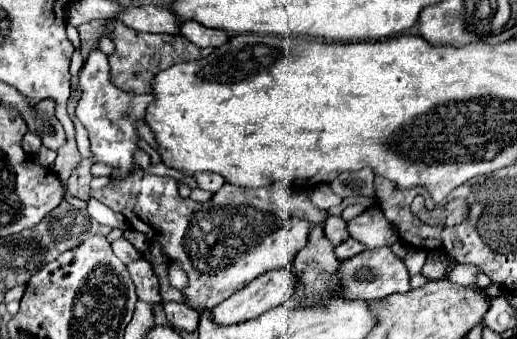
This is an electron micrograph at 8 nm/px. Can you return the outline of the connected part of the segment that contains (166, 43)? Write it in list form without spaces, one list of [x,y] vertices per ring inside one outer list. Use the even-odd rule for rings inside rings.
[[[107,20],[105,30],[111,32],[111,40],[115,44],[115,52],[107,56],[109,66],[111,66],[111,80],[113,84],[117,84],[123,90],[135,92],[135,94],[143,94],[143,92],[153,92],[151,80],[161,72],[171,68],[173,64],[179,62],[189,62],[189,60],[199,60],[209,56],[215,48],[199,48],[195,44],[191,44],[185,36],[181,34],[145,34],[145,32],[137,32],[129,26],[125,26],[119,20]]]

